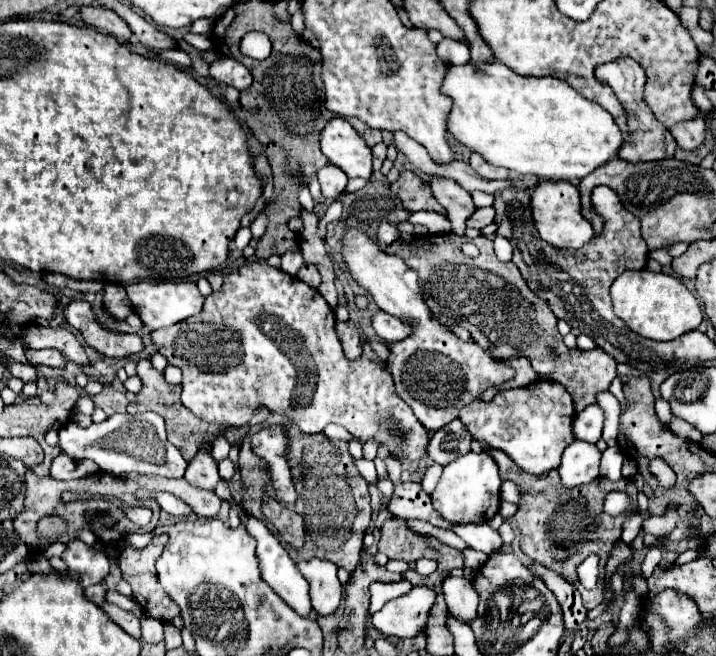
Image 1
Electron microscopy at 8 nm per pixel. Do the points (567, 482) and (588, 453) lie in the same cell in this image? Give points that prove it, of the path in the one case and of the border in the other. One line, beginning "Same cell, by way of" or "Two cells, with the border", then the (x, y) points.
Same cell, by way of (569, 478)

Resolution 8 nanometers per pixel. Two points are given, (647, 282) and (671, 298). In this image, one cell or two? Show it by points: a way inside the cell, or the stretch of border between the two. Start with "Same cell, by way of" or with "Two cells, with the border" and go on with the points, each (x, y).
Same cell, by way of (656, 295)

